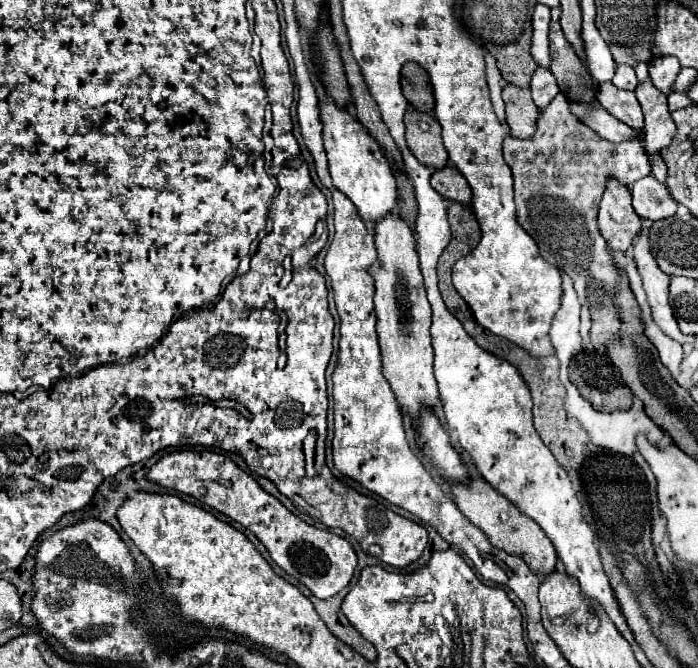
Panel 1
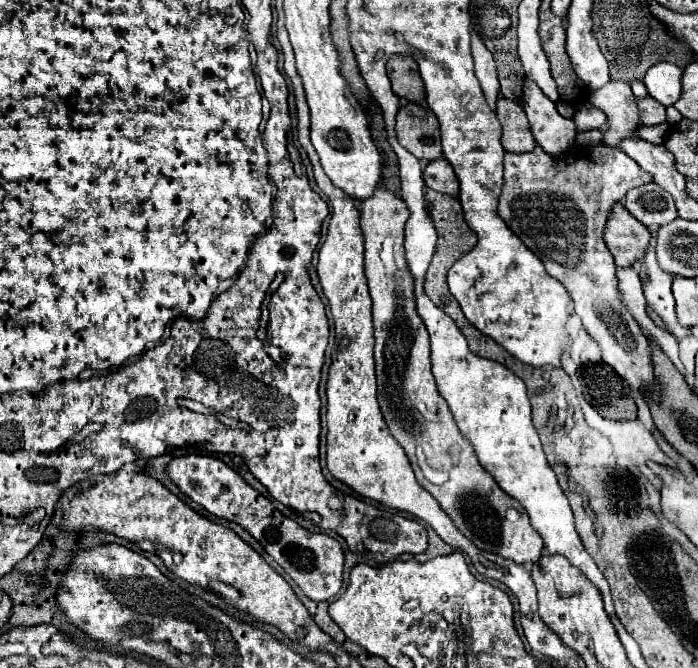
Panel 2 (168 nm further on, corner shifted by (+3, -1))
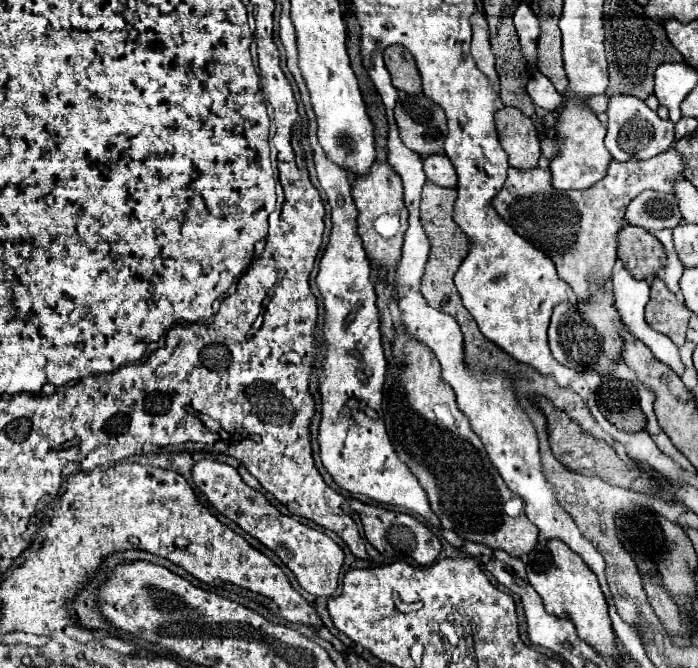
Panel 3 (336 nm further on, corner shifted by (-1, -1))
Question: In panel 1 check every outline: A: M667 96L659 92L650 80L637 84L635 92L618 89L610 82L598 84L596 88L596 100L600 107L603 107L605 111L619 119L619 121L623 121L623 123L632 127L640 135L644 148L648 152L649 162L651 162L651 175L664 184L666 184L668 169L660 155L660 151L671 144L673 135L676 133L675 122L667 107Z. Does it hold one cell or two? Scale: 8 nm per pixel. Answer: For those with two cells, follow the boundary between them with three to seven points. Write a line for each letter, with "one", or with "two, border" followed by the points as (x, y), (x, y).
A: two, border (634, 92), (634, 97), (643, 113), (643, 127), (640, 136)

